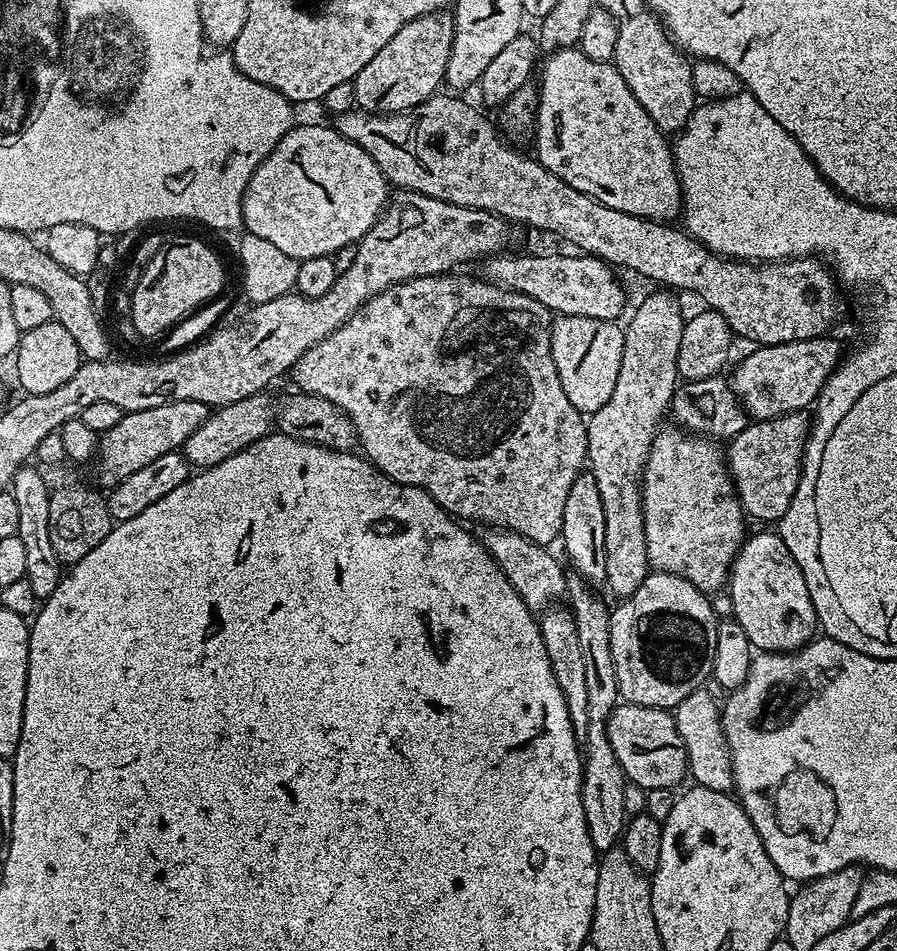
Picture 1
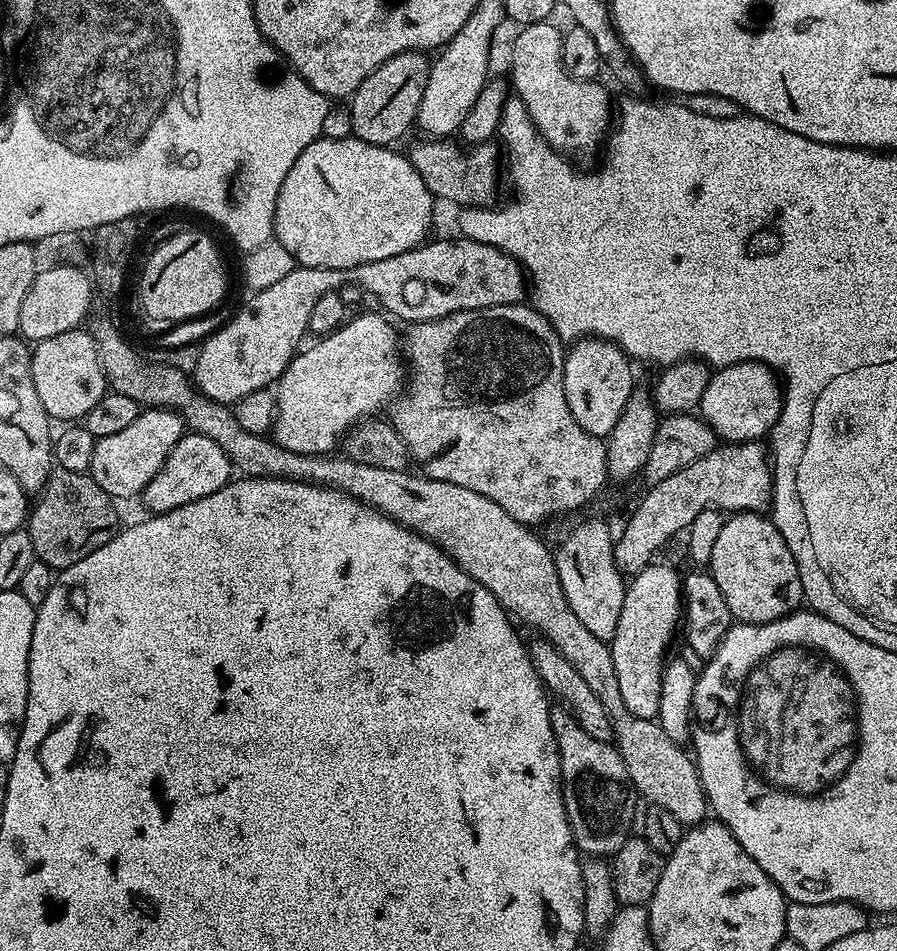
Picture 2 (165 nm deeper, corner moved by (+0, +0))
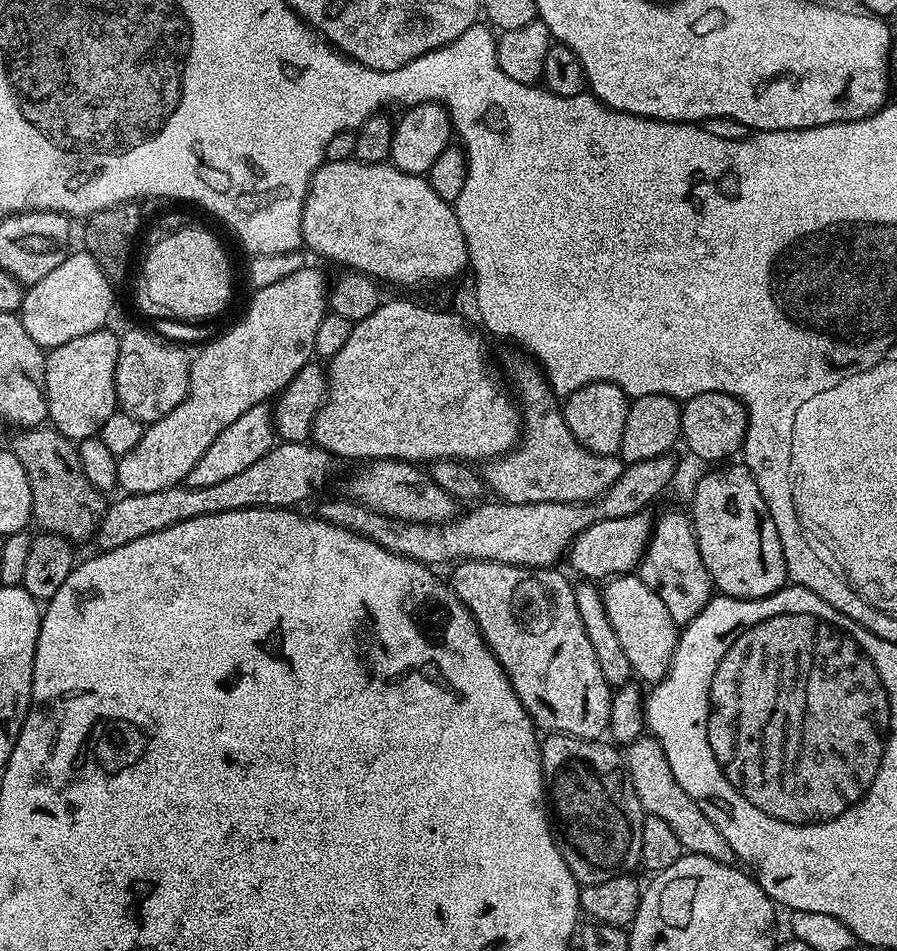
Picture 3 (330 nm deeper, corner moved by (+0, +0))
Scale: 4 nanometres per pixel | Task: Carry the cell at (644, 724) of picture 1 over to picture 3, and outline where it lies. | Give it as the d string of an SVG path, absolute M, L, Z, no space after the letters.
M465 560L452 570L452 591L475 618L488 649L498 658L537 729L565 732L567 736L583 740L601 739L608 732L613 689L606 678L602 678L602 669L594 658L594 646L590 646L590 638L586 638L586 626L582 626L582 618L578 618L573 581L556 572L560 570L555 567L525 568L523 564L499 564L496 560Z

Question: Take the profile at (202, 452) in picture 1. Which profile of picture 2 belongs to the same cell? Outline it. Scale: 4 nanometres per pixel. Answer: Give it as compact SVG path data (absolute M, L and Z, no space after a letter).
M376 312L345 319L328 336L319 337L312 342L316 344L293 356L274 388L276 422L271 435L276 443L294 450L294 454L335 453L355 424L383 413L380 411L384 407L385 411L401 395L406 384L402 340L392 329L393 321Z

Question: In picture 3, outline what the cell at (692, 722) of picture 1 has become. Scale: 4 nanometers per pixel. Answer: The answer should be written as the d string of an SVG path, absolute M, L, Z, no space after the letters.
M636 574L611 577L603 585L602 595L606 618L610 618L614 634L618 634L618 642L630 661L633 677L637 681L645 680L648 686L660 683L668 673L678 639L678 625L674 618L670 618L662 598L658 598L658 594L650 590L650 586L646 586L646 582L642 582Z

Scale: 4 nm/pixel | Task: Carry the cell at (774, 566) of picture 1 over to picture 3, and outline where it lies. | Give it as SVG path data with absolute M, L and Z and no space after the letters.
M728 462L713 468L716 469L697 482L690 511L696 545L702 554L702 562L706 562L706 570L712 576L712 583L723 595L737 596L740 600L757 600L774 594L785 587L788 571L782 554L782 542L778 538L774 518L770 518L770 510L762 498L762 490L758 490L758 482L754 482L750 470L743 463Z

